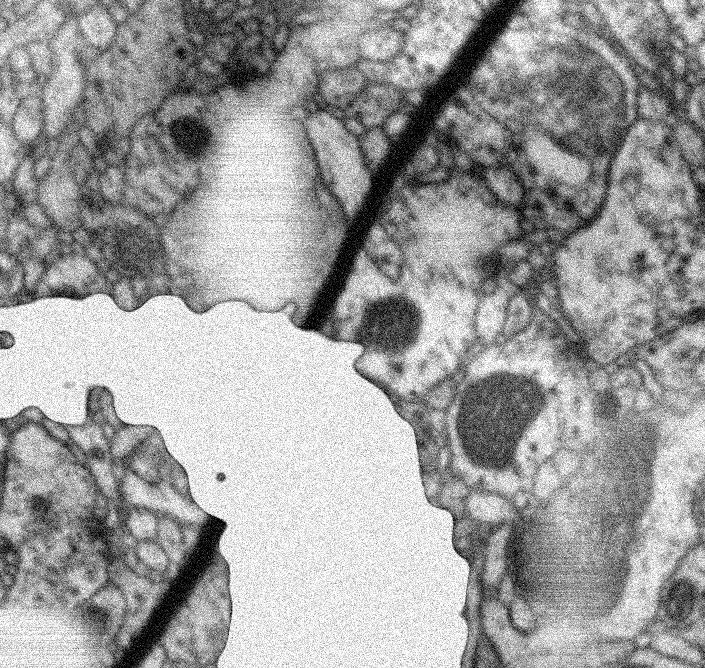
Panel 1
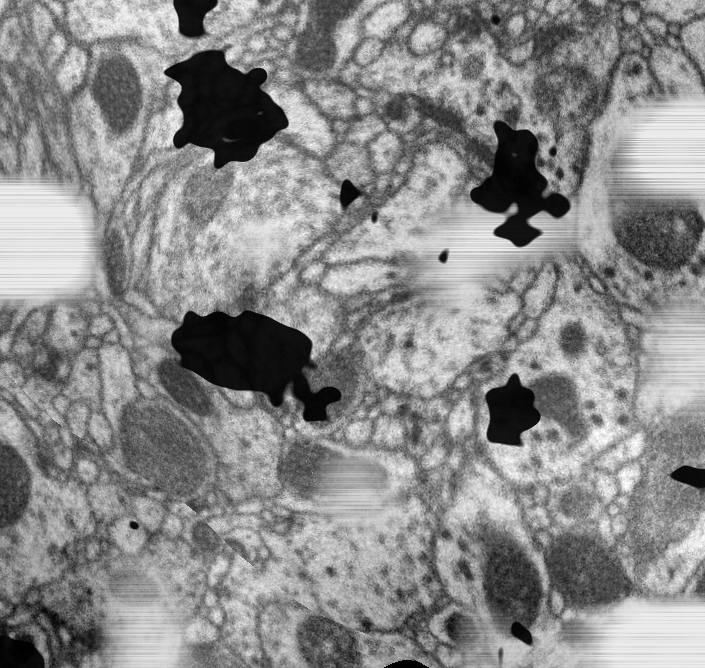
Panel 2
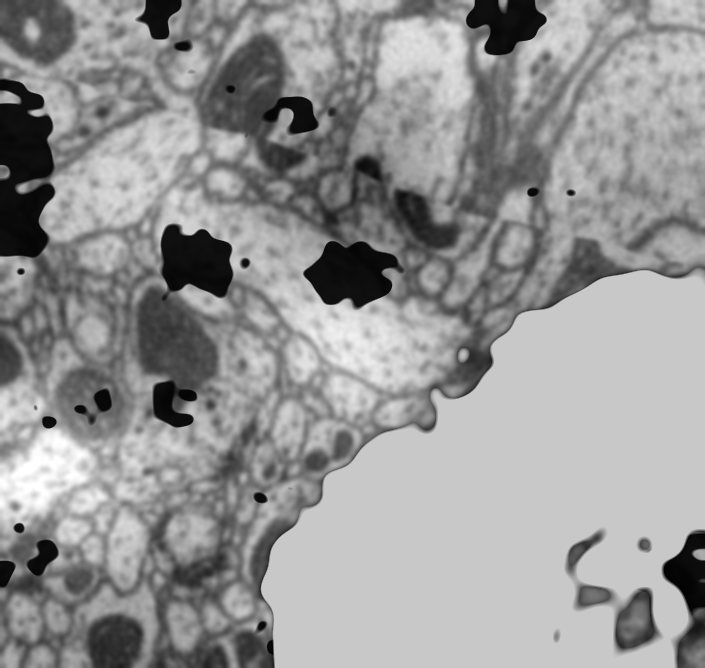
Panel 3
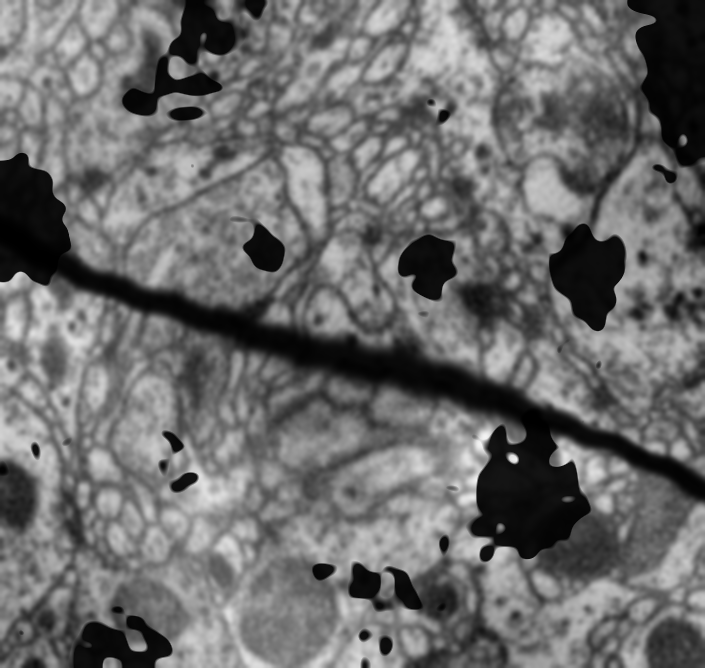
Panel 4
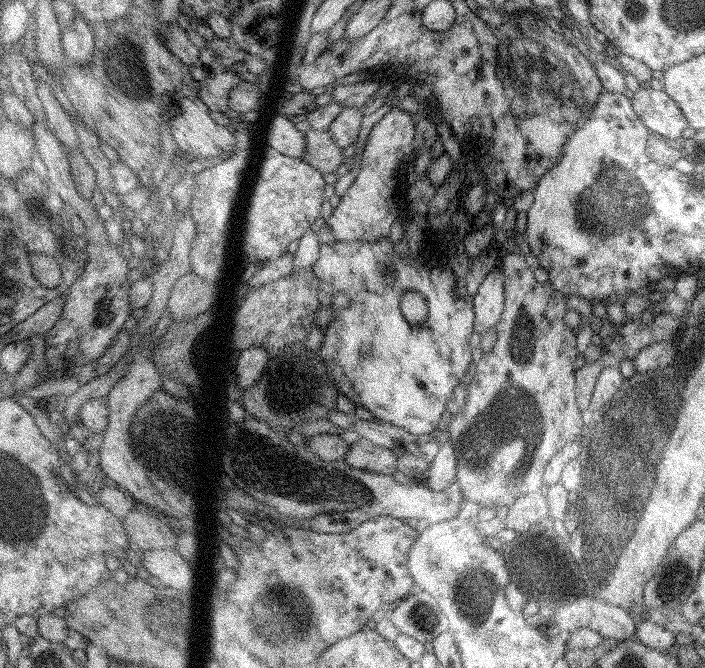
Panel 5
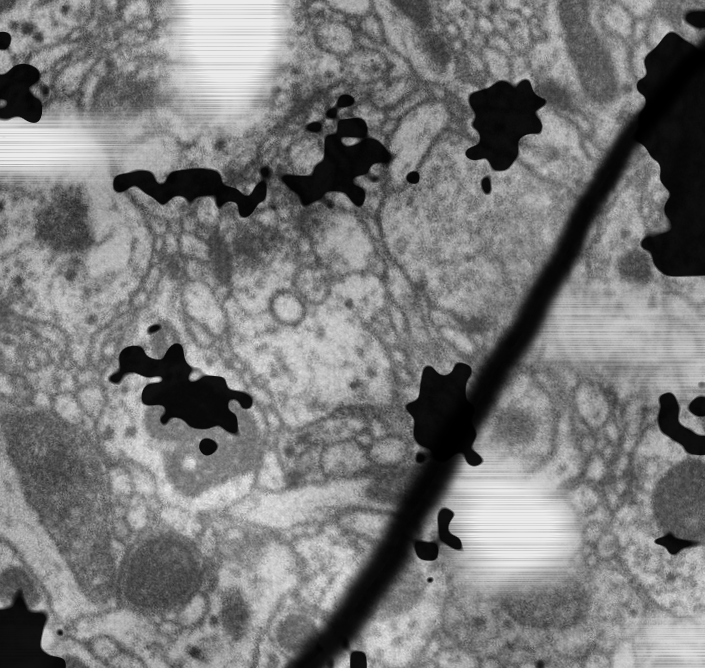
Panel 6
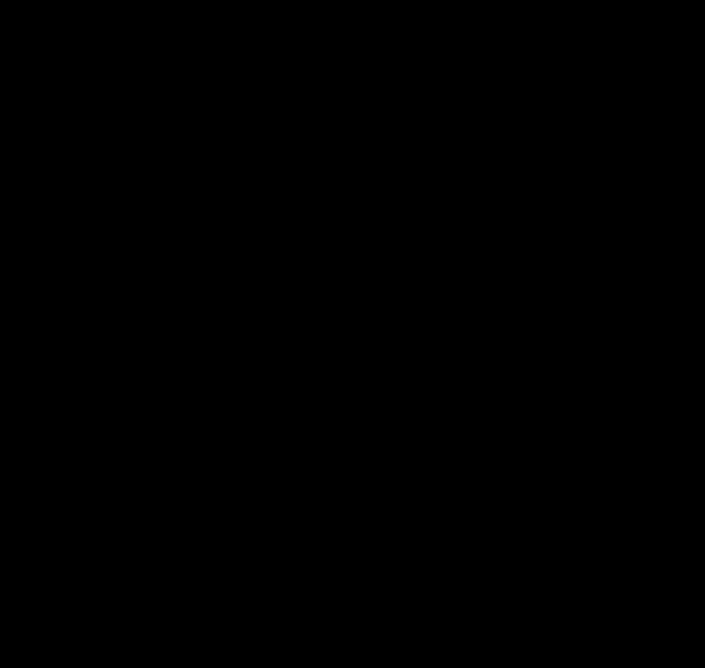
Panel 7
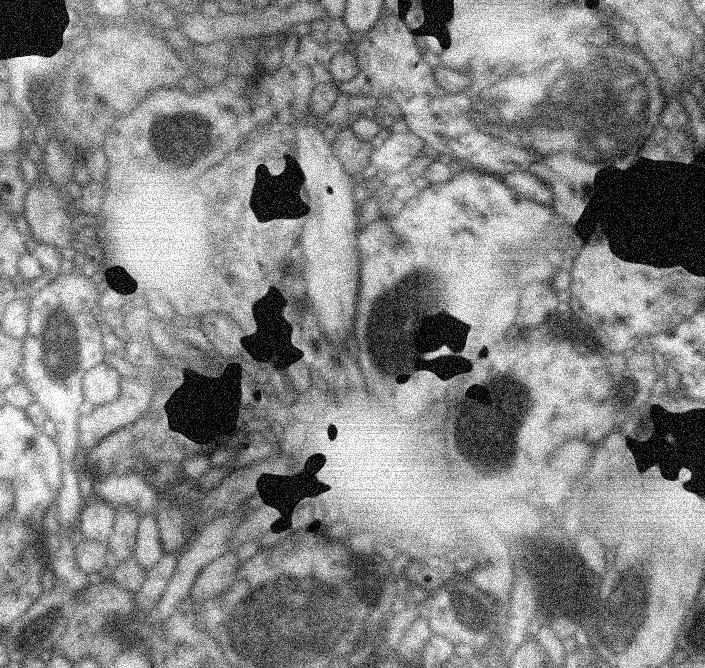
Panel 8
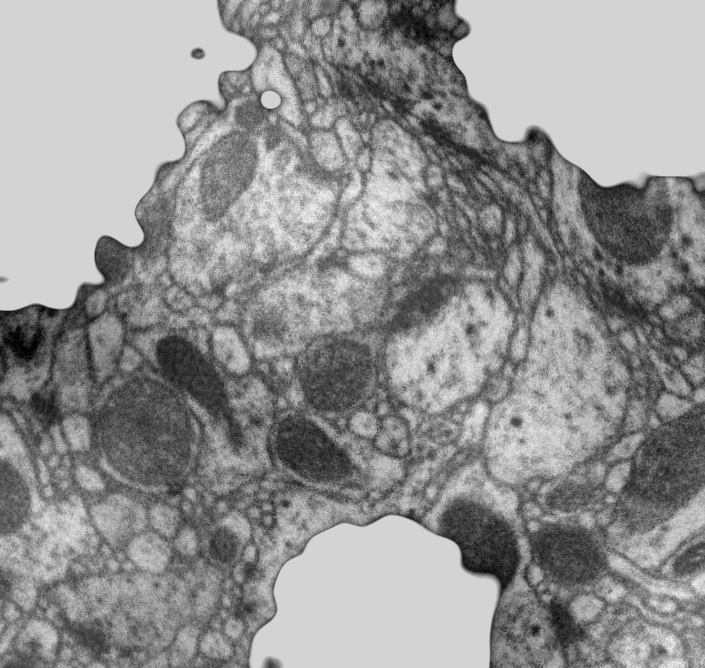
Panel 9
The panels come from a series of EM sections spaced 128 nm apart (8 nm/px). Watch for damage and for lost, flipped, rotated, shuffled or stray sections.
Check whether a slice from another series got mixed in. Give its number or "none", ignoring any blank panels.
3

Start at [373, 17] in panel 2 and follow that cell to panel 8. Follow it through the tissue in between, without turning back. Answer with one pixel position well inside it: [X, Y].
[361, 9]

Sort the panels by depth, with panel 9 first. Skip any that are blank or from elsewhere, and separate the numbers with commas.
9, 2, 5, 6, 4, 1, 8

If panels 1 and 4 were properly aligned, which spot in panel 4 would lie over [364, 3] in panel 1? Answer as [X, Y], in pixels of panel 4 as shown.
[370, 35]

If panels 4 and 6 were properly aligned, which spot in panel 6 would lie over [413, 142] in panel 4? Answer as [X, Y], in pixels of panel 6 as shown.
[296, 131]

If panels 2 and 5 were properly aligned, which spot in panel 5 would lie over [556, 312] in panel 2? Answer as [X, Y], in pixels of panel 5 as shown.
[505, 312]

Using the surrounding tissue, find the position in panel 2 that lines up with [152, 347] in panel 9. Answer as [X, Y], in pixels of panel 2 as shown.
[158, 371]

